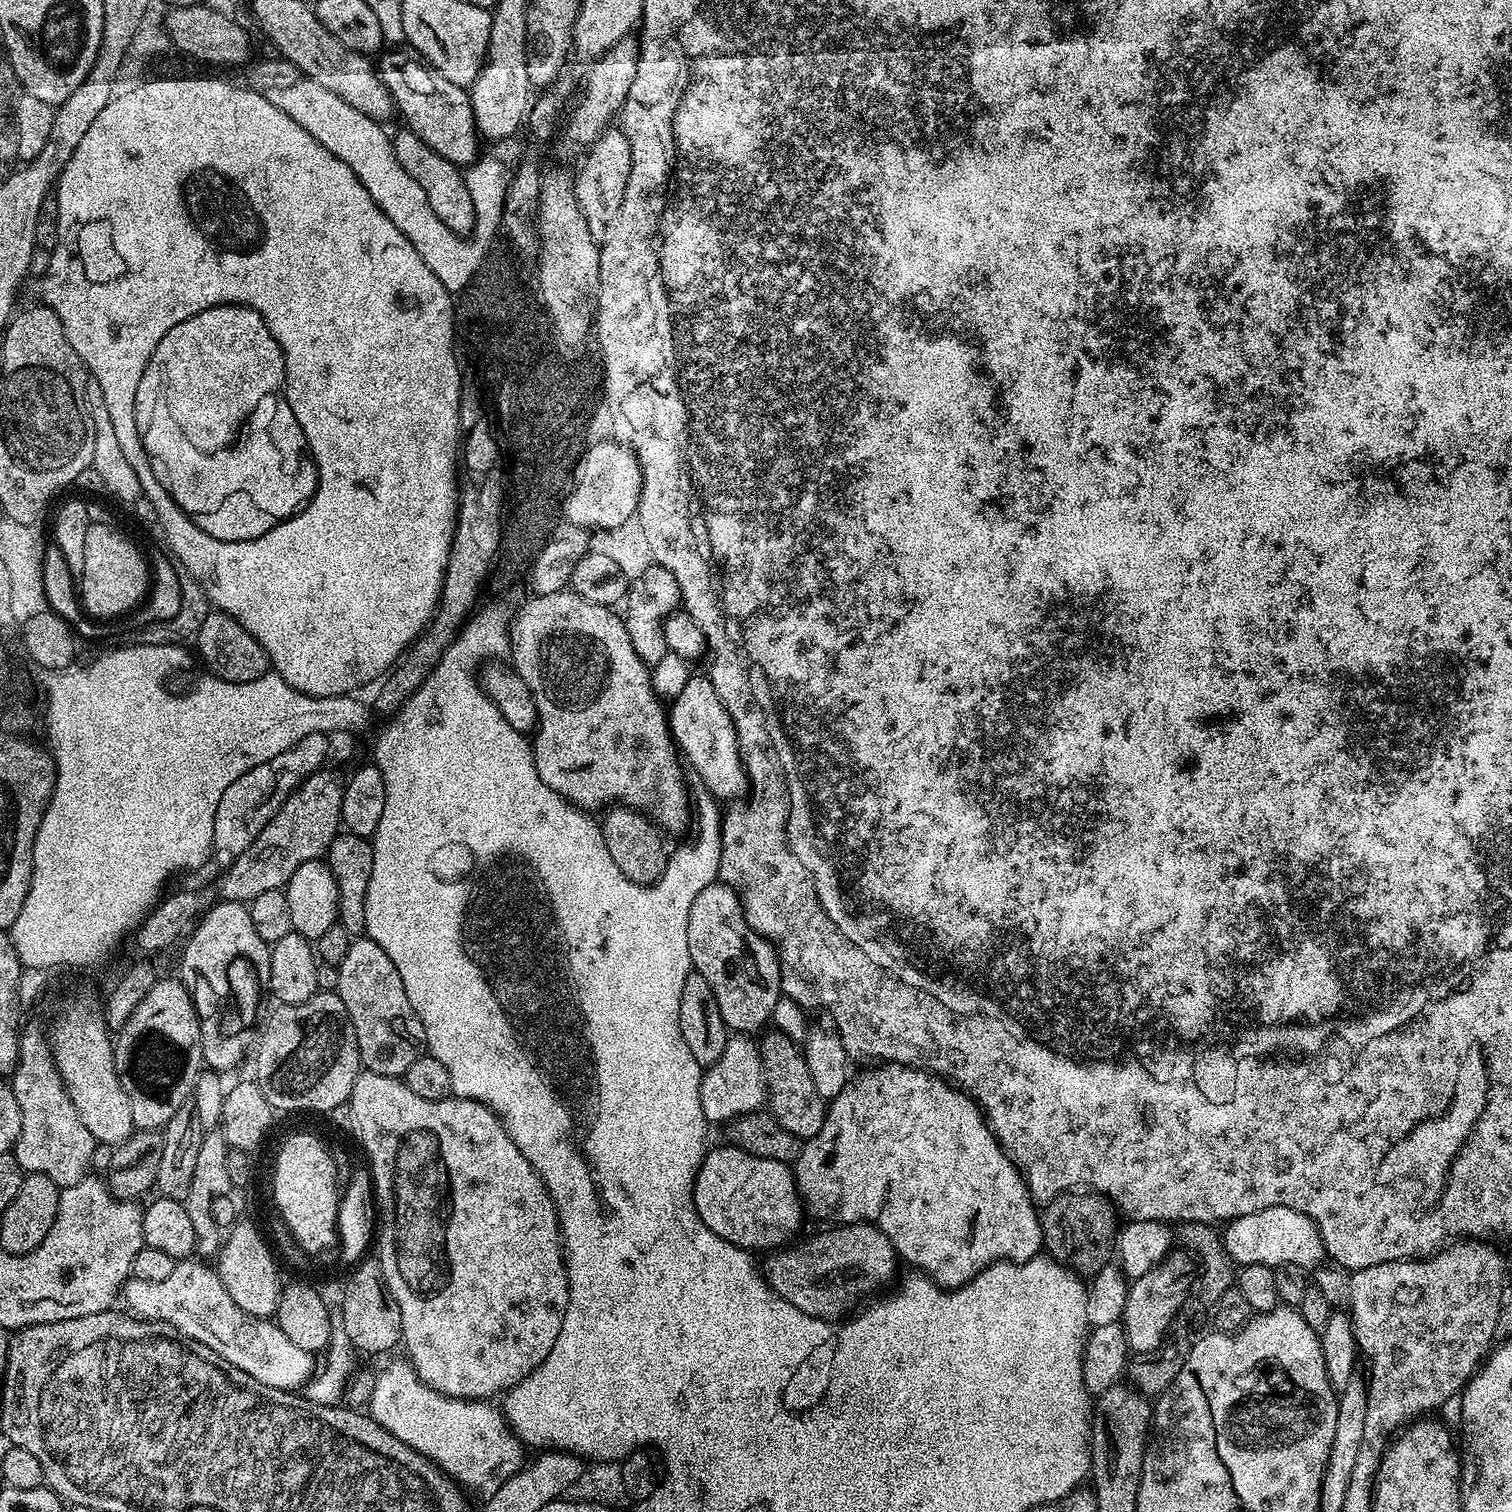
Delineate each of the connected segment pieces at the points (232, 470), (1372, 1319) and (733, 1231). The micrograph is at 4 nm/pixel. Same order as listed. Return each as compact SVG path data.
M213 304L211 308L186 318L186 322L178 322L178 326L174 326L174 330L170 330L166 338L158 342L158 346L154 346L154 354L150 354L150 362L146 362L146 370L138 382L136 421L144 449L148 451L153 465L158 466L159 471L166 477L168 490L176 499L177 506L203 532L219 540L242 542L258 538L271 528L278 527L283 520L290 520L304 511L304 507L310 503L316 492L318 473L306 438L302 434L302 426L298 426L298 418L294 418L294 410L290 410L286 395L284 355L280 343L274 338L274 334L270 334L264 319L252 308L246 308L242 304Z
M1452 1242L1447 1246L1440 1249L1439 1252L1435 1253L1431 1258L1409 1258L1407 1260L1395 1260L1394 1262L1382 1262L1377 1268L1357 1268L1352 1271L1345 1271L1345 1269L1339 1266L1331 1266L1332 1268L1324 1268L1325 1266L1320 1266L1315 1269L1314 1272L1314 1284L1315 1287L1322 1290L1324 1297L1333 1302L1339 1302L1339 1300L1348 1299L1348 1305L1346 1305L1346 1311L1352 1318L1352 1329L1356 1335L1356 1347L1358 1349L1359 1355L1364 1356L1368 1359L1368 1376L1366 1375L1366 1383L1368 1386L1368 1413L1366 1414L1366 1422L1368 1423L1369 1429L1376 1430L1376 1428L1381 1428L1382 1431L1388 1432L1391 1428L1396 1427L1398 1424L1403 1425L1405 1422L1411 1421L1415 1414L1420 1414L1423 1408L1430 1408L1436 1402L1437 1404L1443 1403L1449 1400L1451 1396L1457 1395L1463 1389L1464 1385L1468 1383L1468 1377L1476 1371L1478 1365L1483 1361L1486 1353L1489 1351L1490 1345L1493 1343L1492 1335L1496 1332L1496 1323L1500 1320L1500 1287L1504 1284L1504 1260L1491 1248L1491 1243L1488 1242Z
M725 1142L721 1148L709 1147L696 1170L692 1187L696 1213L726 1242L753 1250L787 1243L800 1228L802 1201L796 1191L793 1169L774 1158L762 1158Z

